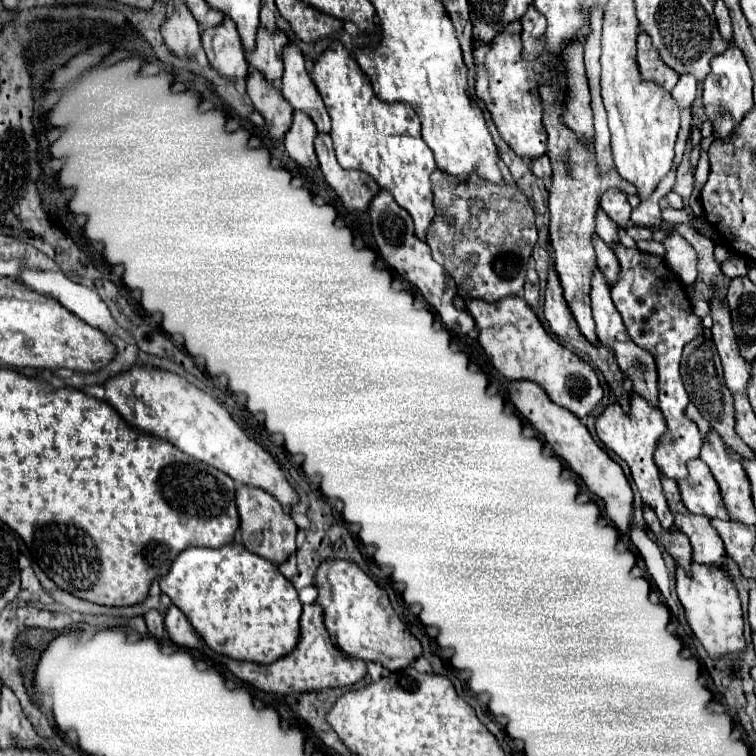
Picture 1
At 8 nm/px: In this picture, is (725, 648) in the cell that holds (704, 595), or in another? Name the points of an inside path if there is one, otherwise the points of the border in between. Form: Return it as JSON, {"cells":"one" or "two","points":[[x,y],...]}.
{"cells":"one","points":[[708,606],[718,627]]}

